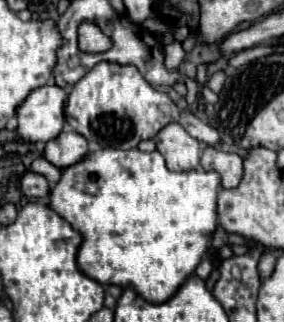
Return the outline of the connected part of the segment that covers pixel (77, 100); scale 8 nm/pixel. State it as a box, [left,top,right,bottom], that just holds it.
[66,61,220,149]

